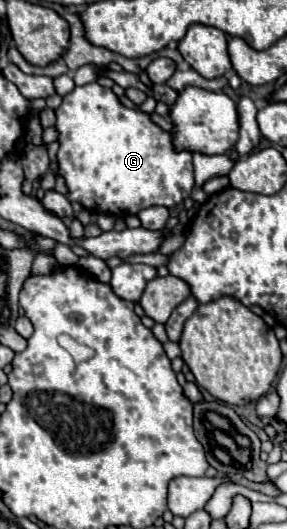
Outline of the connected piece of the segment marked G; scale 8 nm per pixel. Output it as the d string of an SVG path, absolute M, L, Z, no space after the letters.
M95 82L85 84L69 92L61 106L55 110L57 114L57 130L59 130L59 172L65 178L69 188L69 200L79 202L85 208L95 212L109 212L113 216L129 216L137 214L149 206L165 206L175 208L185 198L189 198L195 180L193 180L193 164L189 152L175 152L171 144L169 132L155 126L147 114L125 108L113 90L103 88Z

